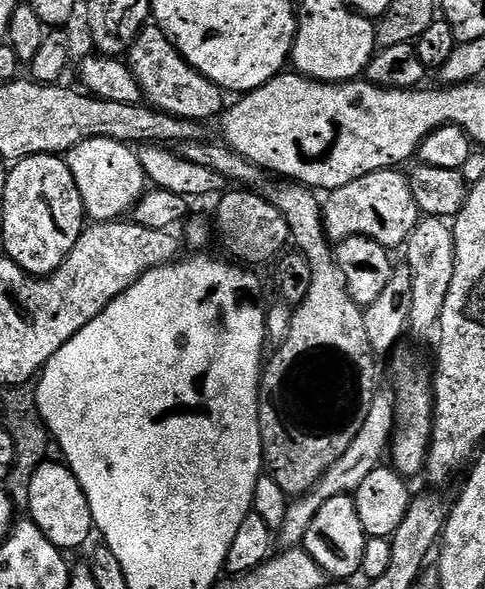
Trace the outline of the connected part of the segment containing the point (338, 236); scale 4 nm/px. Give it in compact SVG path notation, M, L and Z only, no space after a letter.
M397 169L372 171L343 185L337 191L328 192L323 203L323 214L325 234L330 240L340 241L362 235L390 249L396 249L400 243L402 246L417 228L419 212L409 180L399 172Z

